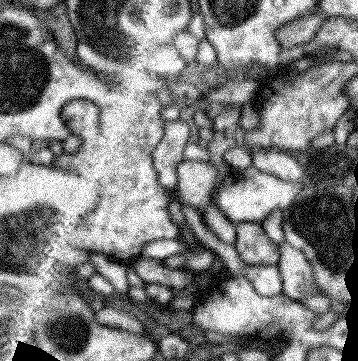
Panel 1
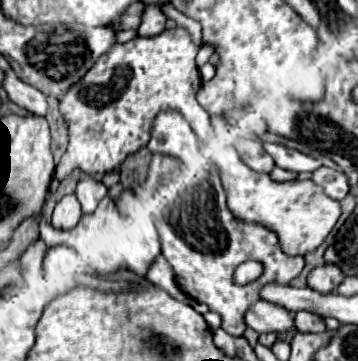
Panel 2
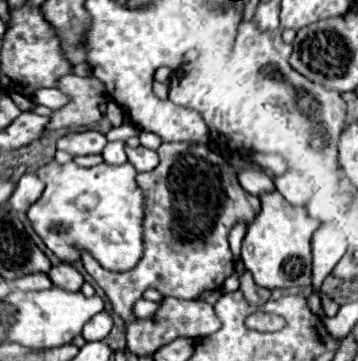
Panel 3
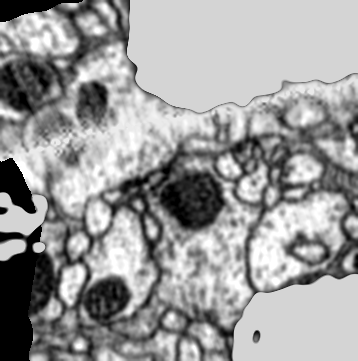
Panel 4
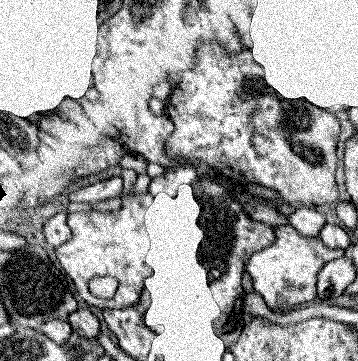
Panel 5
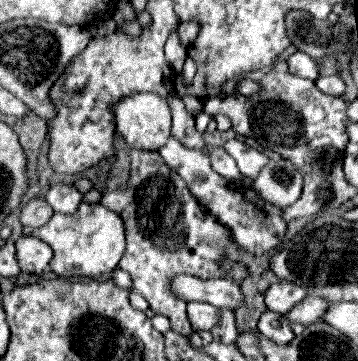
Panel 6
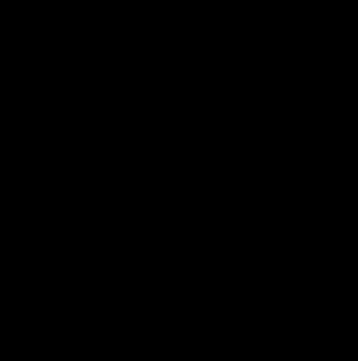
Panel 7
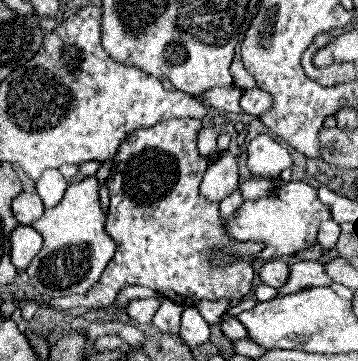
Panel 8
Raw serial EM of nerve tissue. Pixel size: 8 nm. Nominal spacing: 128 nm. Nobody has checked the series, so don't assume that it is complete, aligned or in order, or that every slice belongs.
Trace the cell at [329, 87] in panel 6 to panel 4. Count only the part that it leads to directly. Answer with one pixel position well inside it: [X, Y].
[304, 116]

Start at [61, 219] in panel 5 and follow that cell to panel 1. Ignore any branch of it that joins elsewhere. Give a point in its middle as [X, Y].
[272, 226]

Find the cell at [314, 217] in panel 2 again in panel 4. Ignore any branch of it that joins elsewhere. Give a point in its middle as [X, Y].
[272, 264]

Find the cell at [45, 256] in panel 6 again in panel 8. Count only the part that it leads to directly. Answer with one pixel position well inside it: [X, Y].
[26, 241]

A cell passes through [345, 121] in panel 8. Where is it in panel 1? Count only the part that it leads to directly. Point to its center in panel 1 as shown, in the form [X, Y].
[354, 91]

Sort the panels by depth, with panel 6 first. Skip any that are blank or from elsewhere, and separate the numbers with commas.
6, 2, 5, 3, 4, 8, 1

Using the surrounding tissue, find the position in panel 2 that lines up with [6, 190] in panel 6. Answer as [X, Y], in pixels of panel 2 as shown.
[46, 192]

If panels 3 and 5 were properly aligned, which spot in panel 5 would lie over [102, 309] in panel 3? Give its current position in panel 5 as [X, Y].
[119, 352]

